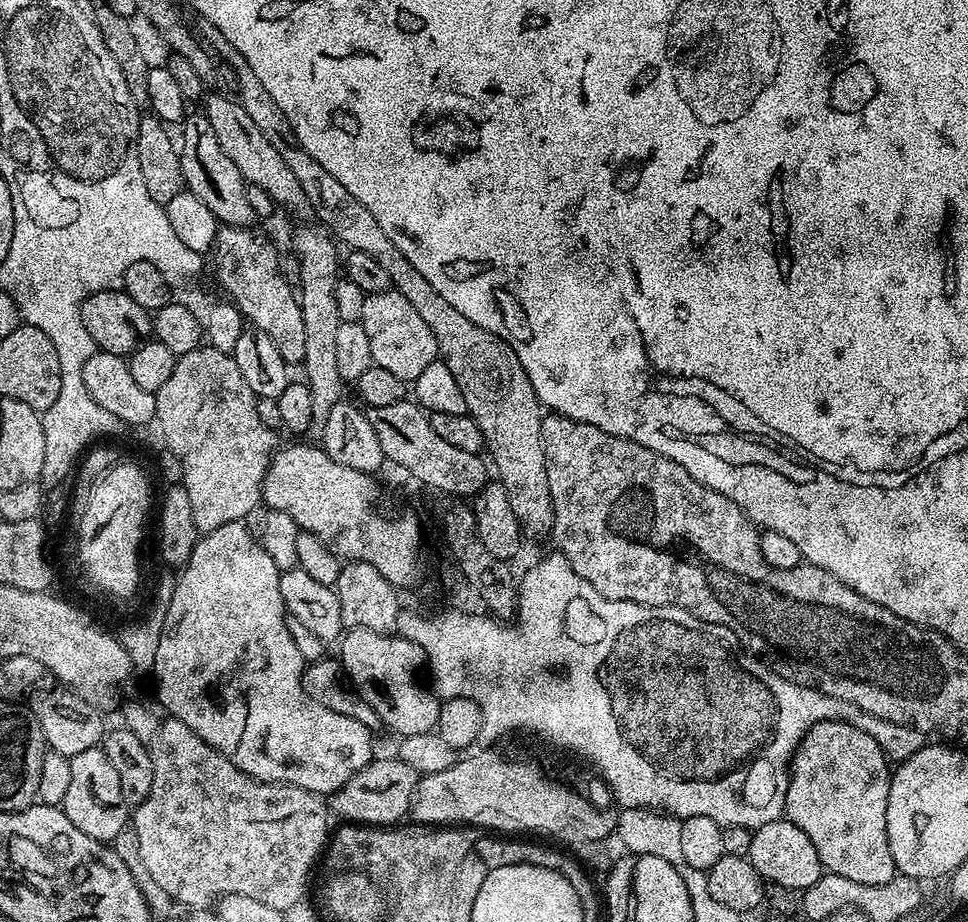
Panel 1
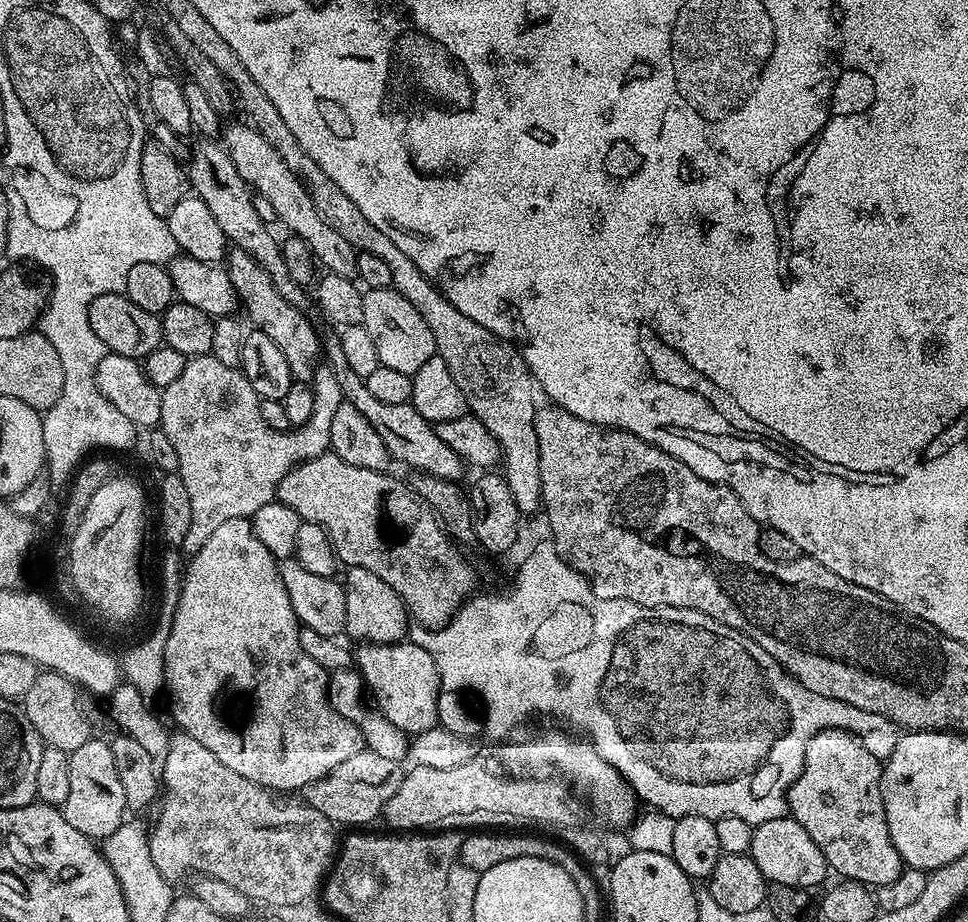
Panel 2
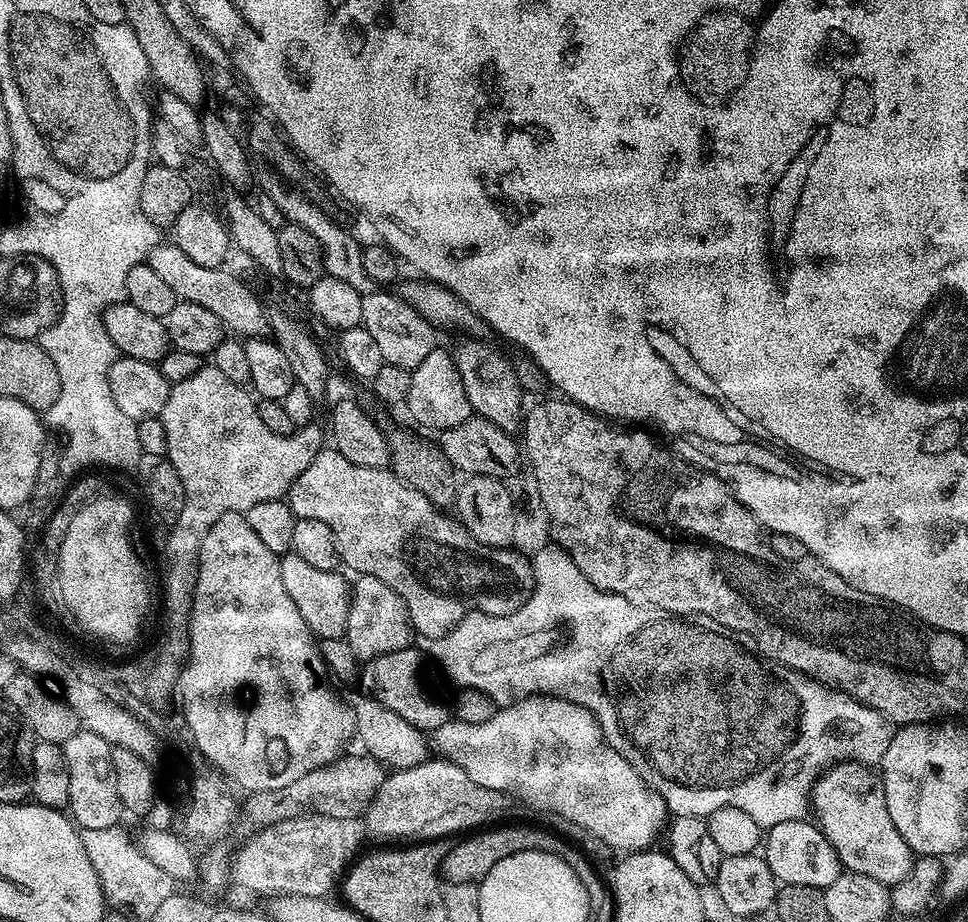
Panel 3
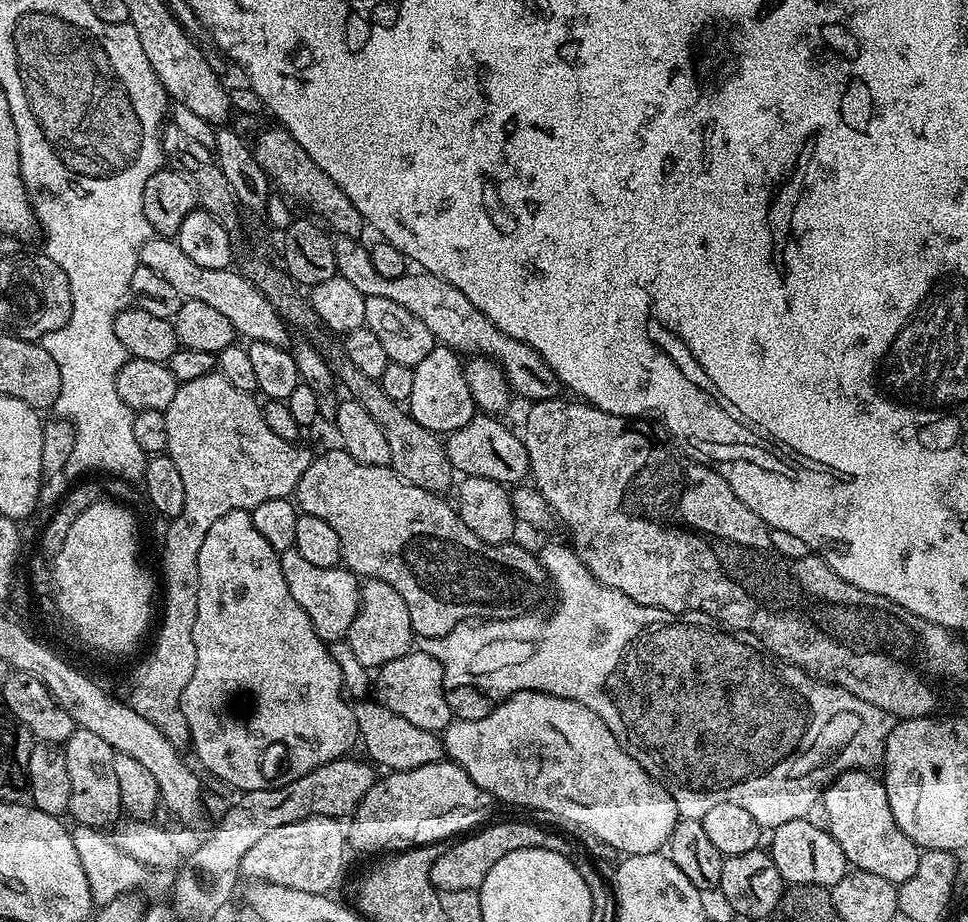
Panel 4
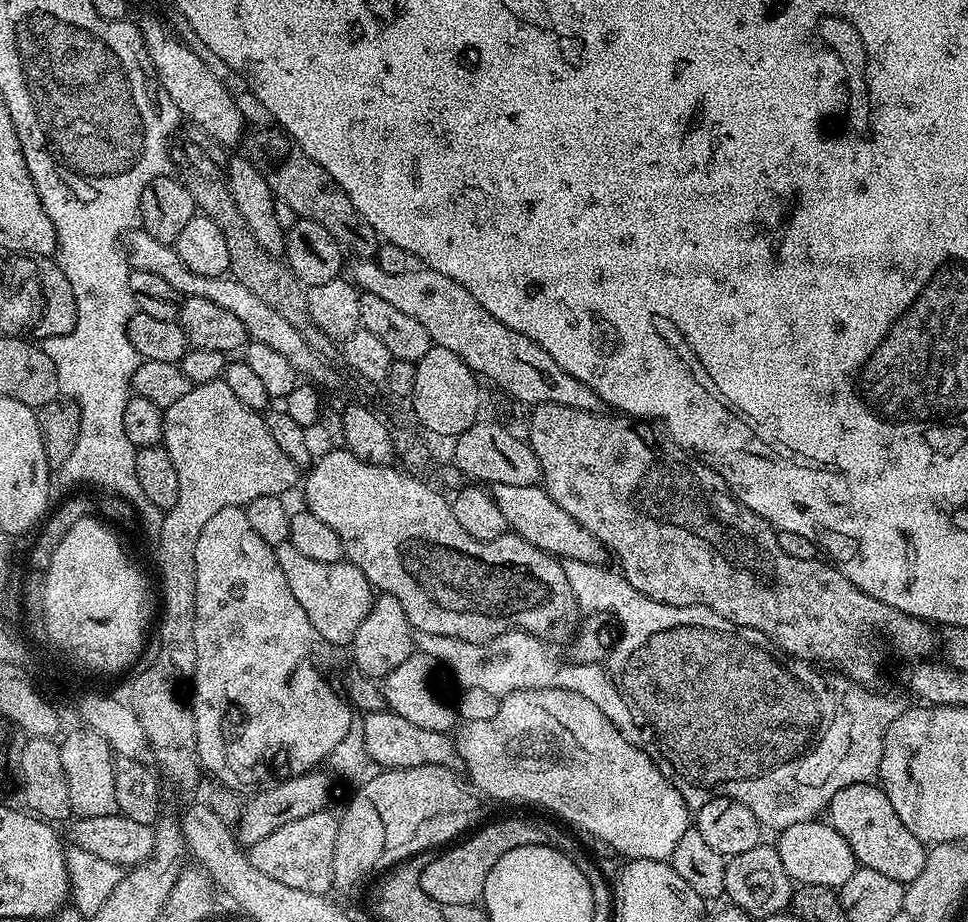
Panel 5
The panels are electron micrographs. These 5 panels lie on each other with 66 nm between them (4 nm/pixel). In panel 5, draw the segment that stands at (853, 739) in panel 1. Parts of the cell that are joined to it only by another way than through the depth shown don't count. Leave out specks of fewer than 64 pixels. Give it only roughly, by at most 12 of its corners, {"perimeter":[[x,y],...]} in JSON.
{"perimeter":[[875,783],[838,790],[826,820],[859,867],[905,886],[928,848]]}

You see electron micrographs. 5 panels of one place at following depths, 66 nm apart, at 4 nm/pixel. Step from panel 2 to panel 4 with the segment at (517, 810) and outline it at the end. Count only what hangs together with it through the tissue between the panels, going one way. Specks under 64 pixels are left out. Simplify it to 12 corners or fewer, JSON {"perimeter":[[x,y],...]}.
{"perimeter":[[454,763],[377,779],[350,817],[353,853],[448,842],[491,817]]}

